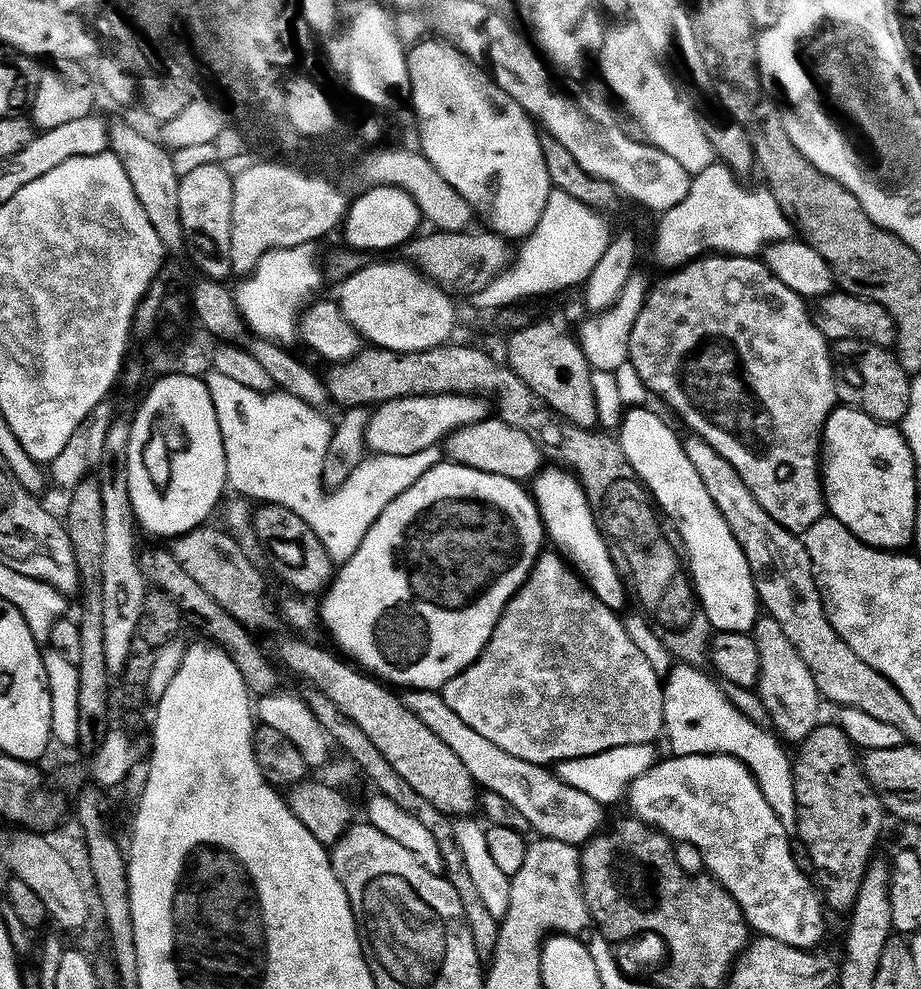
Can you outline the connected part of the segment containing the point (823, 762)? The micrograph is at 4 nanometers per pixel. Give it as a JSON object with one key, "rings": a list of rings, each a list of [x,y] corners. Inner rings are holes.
{"rings":[[[817,723],[812,733],[799,741],[797,748],[800,749],[796,756],[794,752],[795,835],[810,852],[814,868],[828,875],[818,880],[823,903],[836,912],[847,913],[856,900],[864,873],[873,859],[872,847],[880,836],[886,811],[872,784],[864,777],[857,753],[852,753],[852,741],[839,723],[824,723]]]}

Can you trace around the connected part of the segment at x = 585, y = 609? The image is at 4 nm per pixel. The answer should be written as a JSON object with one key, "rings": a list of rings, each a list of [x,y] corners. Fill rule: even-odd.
{"rings":[[[551,550],[541,551],[540,556],[536,559],[536,564],[532,567],[532,572],[526,578],[526,582],[518,589],[518,591],[512,595],[512,601],[504,608],[504,613],[498,618],[498,622],[494,626],[494,630],[490,634],[490,638],[486,642],[486,646],[480,651],[480,656],[473,664],[466,666],[458,675],[454,678],[450,678],[444,683],[442,689],[442,695],[446,702],[446,706],[462,720],[463,723],[470,726],[471,729],[476,730],[478,734],[482,734],[483,738],[488,738],[490,742],[494,743],[495,746],[501,747],[502,750],[506,750],[507,754],[516,755],[518,758],[529,760],[532,763],[552,766],[557,761],[564,759],[574,759],[582,755],[598,754],[599,751],[610,750],[611,747],[616,746],[629,746],[630,743],[653,743],[661,739],[662,733],[664,732],[664,689],[662,687],[661,675],[657,674],[653,666],[650,666],[650,662],[646,660],[646,655],[642,654],[638,647],[634,646],[634,642],[630,640],[629,635],[624,629],[624,621],[619,615],[610,607],[606,606],[604,602],[598,602],[598,598],[590,589],[587,584],[584,583],[583,579],[569,565],[566,563],[565,557],[561,555],[559,551]]]}

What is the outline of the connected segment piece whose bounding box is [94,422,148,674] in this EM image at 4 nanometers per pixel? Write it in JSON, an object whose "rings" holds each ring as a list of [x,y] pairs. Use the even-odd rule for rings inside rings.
{"rings":[[[109,423],[103,442],[103,452],[94,469],[94,477],[99,486],[102,508],[104,508],[104,547],[99,573],[102,584],[104,654],[107,670],[110,674],[120,674],[124,671],[132,636],[140,614],[142,614],[145,596],[148,593],[148,583],[141,572],[137,556],[138,550],[134,544],[132,530],[134,526],[128,502],[127,484],[118,475],[124,457],[128,455],[129,438],[130,427],[127,423]]]}

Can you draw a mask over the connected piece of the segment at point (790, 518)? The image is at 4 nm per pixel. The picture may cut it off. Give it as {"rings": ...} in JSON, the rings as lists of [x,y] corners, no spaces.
{"rings":[[[703,254],[695,260],[662,275],[657,284],[653,283],[644,297],[644,305],[630,330],[628,343],[628,363],[638,372],[638,378],[647,386],[653,397],[665,400],[676,411],[676,416],[688,427],[693,436],[700,436],[714,448],[734,468],[746,482],[750,494],[786,530],[803,534],[818,518],[825,515],[824,490],[822,487],[822,433],[824,423],[833,408],[837,407],[834,356],[828,341],[812,320],[812,314],[805,297],[798,295],[790,286],[778,282],[774,273],[769,271],[761,259],[750,256]]]}

